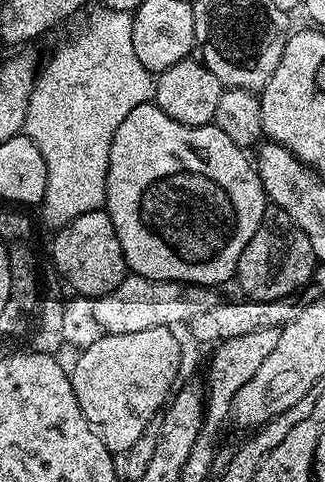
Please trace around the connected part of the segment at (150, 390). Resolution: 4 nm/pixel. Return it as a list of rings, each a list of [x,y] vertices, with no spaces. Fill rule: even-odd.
[[[169,327],[119,335],[102,333],[94,344],[81,348],[82,356],[75,361],[74,368],[69,368],[76,401],[80,401],[80,409],[96,437],[104,441],[111,453],[130,451],[140,441],[144,429],[167,406],[182,367],[182,347],[174,334]]]

